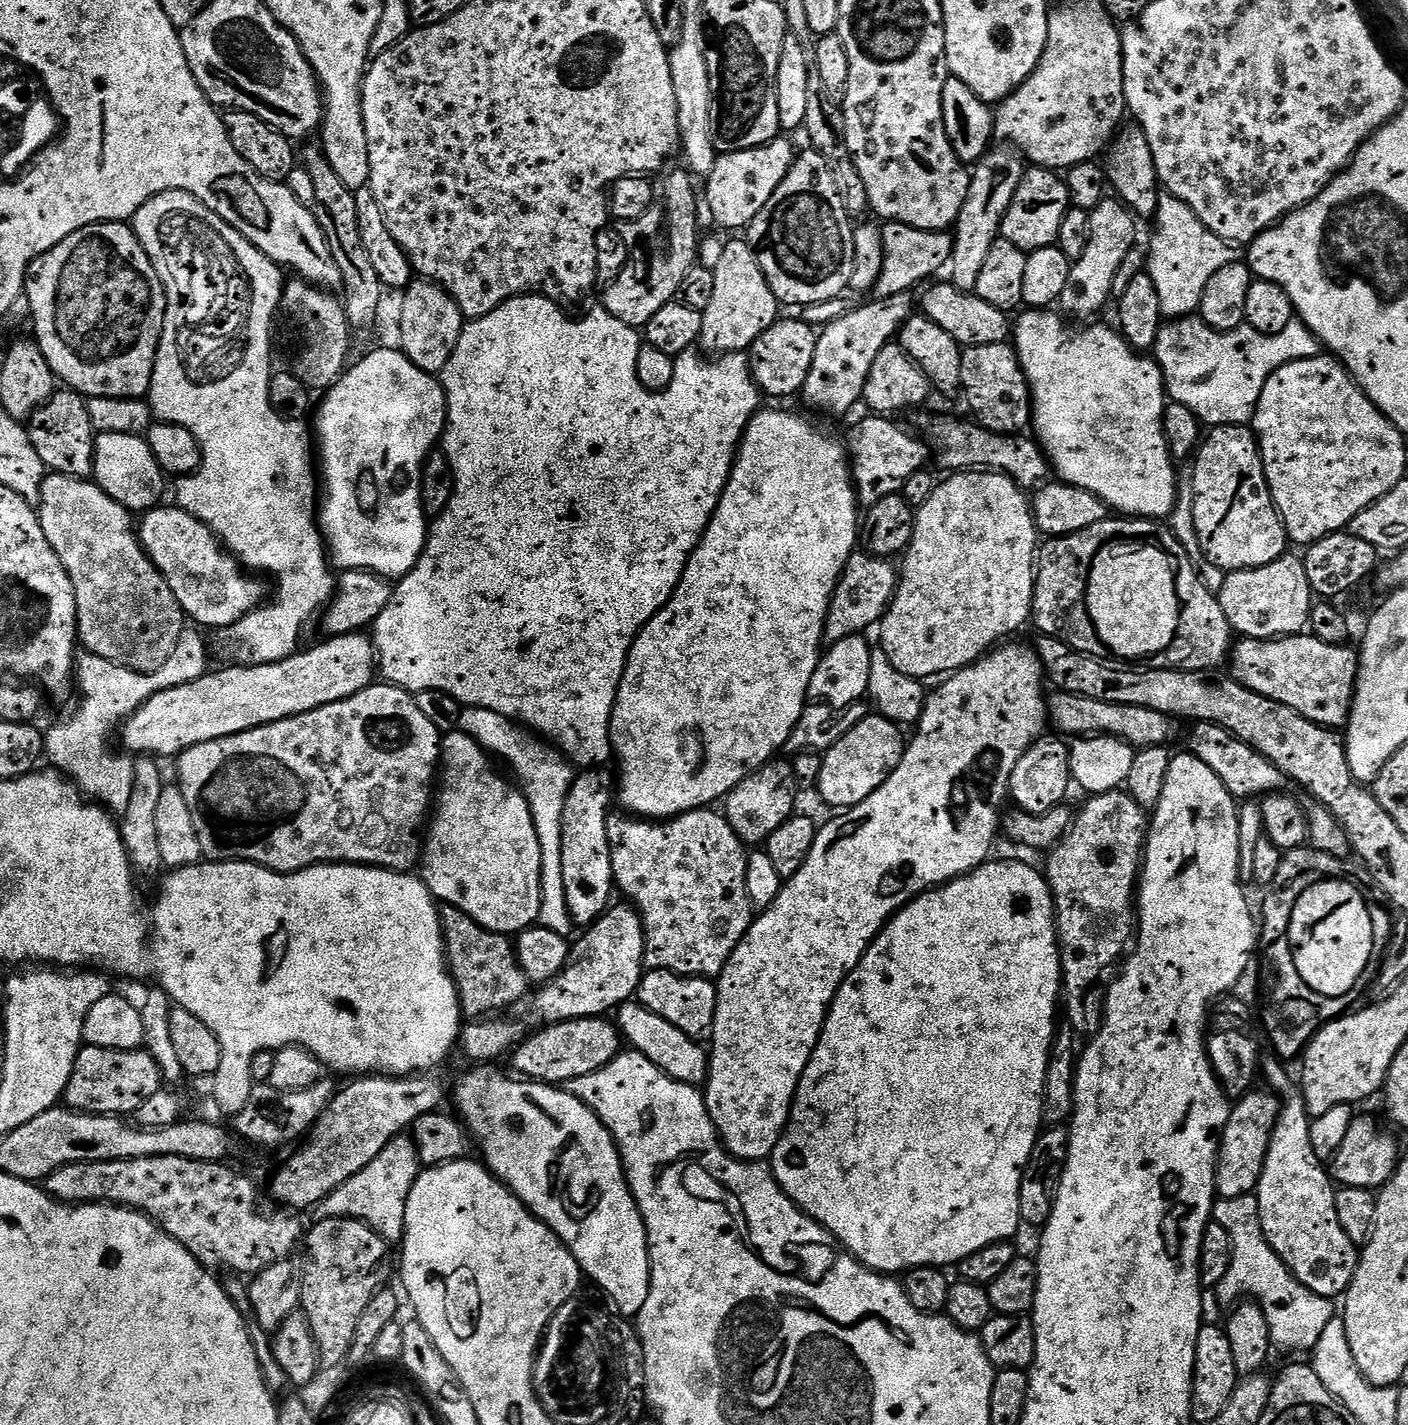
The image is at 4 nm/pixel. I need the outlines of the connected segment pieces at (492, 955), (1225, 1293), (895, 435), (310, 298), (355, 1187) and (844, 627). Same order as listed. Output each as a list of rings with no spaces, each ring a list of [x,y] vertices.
[[[440,904],[440,928],[444,932],[444,954],[448,971],[460,995],[460,1014],[471,1022],[493,1015],[495,1008],[512,1008],[530,992],[530,982],[516,957],[513,941],[505,933],[491,932],[462,910]]]
[[[1255,1195],[1217,1199],[1212,1206],[1212,1220],[1226,1226],[1226,1234],[1230,1234],[1232,1243],[1230,1270],[1226,1270],[1226,1278],[1222,1278],[1222,1282],[1216,1285],[1214,1295],[1227,1306],[1235,1305],[1245,1298],[1254,1302],[1262,1314],[1266,1314],[1272,1342],[1277,1349],[1289,1348],[1292,1352],[1307,1353],[1316,1345],[1322,1330],[1326,1330],[1326,1325],[1334,1318],[1333,1301],[1302,1286],[1286,1262],[1274,1254],[1262,1230],[1260,1207]]]
[[[868,414],[846,435],[852,483],[856,485],[857,501],[865,509],[872,508],[874,502],[882,502],[882,498],[903,493],[910,474],[921,471],[925,467],[924,459],[930,456],[929,445],[919,435],[911,436],[902,425],[892,420],[895,419],[884,414]]]
[[[292,278],[285,283],[284,292],[281,294],[281,302],[279,306],[279,315],[288,319],[290,327],[296,331],[296,336],[300,339],[300,349],[296,352],[296,365],[294,371],[296,376],[310,390],[327,390],[333,384],[337,384],[340,377],[344,375],[349,367],[348,347],[352,344],[353,329],[348,326],[348,319],[344,313],[343,303],[339,299],[336,300],[331,291],[317,287],[306,280]]]
[[[407,1135],[396,1136],[384,1147],[382,1154],[378,1154],[378,1158],[366,1166],[366,1170],[358,1170],[350,1182],[342,1182],[338,1190],[316,1205],[315,1219],[333,1220],[337,1216],[343,1220],[357,1220],[373,1228],[389,1245],[399,1245],[403,1241],[406,1226],[406,1198],[410,1198],[410,1190],[421,1171],[416,1145]]]
[[[857,550],[848,559],[844,573],[840,575],[838,586],[832,592],[830,610],[824,627],[824,644],[842,642],[842,638],[850,638],[867,633],[868,627],[879,625],[884,612],[896,593],[898,568],[891,559],[873,556],[864,550]]]

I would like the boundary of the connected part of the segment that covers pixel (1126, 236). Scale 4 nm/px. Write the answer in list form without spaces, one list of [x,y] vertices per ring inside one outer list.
[[[1106,198],[1097,208],[1091,209],[1090,242],[1082,253],[1082,258],[1072,261],[1066,290],[1062,290],[1058,301],[1061,313],[1069,317],[1077,316],[1072,318],[1080,322],[1099,317],[1096,315],[1107,306],[1108,299],[1113,299],[1114,278],[1118,278],[1118,269],[1122,267],[1122,261],[1126,259],[1126,254],[1130,254],[1132,248],[1137,247],[1136,223],[1137,217],[1116,198]]]

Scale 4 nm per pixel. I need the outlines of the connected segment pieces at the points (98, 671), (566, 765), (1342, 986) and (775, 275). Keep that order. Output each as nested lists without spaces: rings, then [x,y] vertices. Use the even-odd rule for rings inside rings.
[[[87,654],[81,655],[79,657],[78,663],[74,668],[74,676],[78,681],[78,688],[80,684],[80,700],[78,702],[78,706],[76,710],[73,712],[72,716],[66,721],[60,724],[52,725],[48,732],[45,731],[44,734],[44,748],[45,748],[45,759],[49,760],[51,764],[49,764],[53,769],[56,769],[58,772],[66,775],[72,782],[78,785],[81,793],[85,797],[91,798],[96,802],[106,802],[107,807],[111,809],[113,813],[122,814],[126,810],[126,802],[130,802],[130,790],[134,784],[134,766],[132,765],[132,760],[129,759],[127,755],[124,756],[115,756],[114,753],[108,752],[107,744],[116,729],[116,731],[123,725],[123,723],[133,715],[138,709],[144,705],[150,697],[152,697],[153,689],[151,687],[147,688],[146,685],[140,684],[140,680],[142,680],[141,673],[135,672],[134,670],[130,670],[126,666],[118,666],[114,662],[106,662],[106,658],[98,658],[97,656],[90,656]]]
[[[461,707],[459,731],[474,737],[485,753],[493,757],[501,756],[512,767],[517,780],[515,783],[524,793],[536,825],[559,826],[562,822],[562,810],[566,806],[566,794],[574,779],[573,765],[563,752],[521,726],[517,721],[507,720],[502,714],[494,714],[494,710],[485,708]]]
[[[1320,878],[1294,906],[1294,918],[1290,918],[1290,930],[1287,940],[1292,943],[1294,966],[1302,974],[1302,982],[1313,988],[1318,994],[1329,998],[1344,998],[1367,973],[1369,964],[1373,963],[1372,947],[1374,946],[1374,926],[1372,925],[1372,908],[1365,893],[1354,884],[1339,878]]]
[[[823,151],[804,152],[795,157],[778,190],[770,194],[770,202],[762,206],[762,210],[746,229],[746,239],[756,252],[758,266],[762,266],[762,274],[766,274],[766,282],[770,282],[770,290],[774,290],[781,305],[821,304],[827,300],[839,300],[849,291],[854,274],[854,220],[849,216],[844,199],[840,193],[840,185],[836,179],[833,165]]]

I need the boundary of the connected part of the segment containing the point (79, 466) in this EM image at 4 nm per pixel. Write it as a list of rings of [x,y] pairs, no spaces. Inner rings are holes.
[[[57,390],[51,398],[28,417],[26,429],[30,442],[49,473],[57,472],[63,476],[92,476],[92,455],[96,445],[96,436],[92,431],[88,400],[79,392]]]

